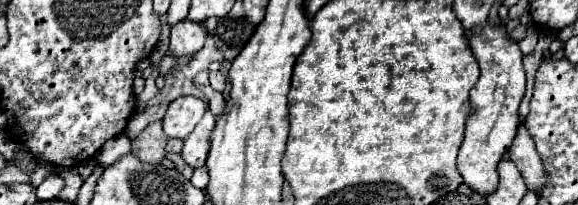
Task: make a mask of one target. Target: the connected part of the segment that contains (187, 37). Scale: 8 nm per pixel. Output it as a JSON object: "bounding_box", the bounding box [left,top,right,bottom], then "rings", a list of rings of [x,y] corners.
{"bounding_box":[170,19,206,57],"rings":[[[190,19],[180,21],[176,27],[172,27],[170,35],[170,51],[174,51],[176,57],[182,55],[194,55],[202,49],[204,39],[206,39],[206,29]]]}

